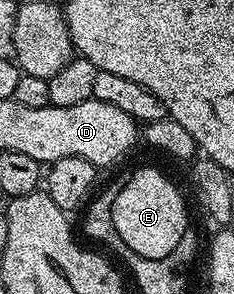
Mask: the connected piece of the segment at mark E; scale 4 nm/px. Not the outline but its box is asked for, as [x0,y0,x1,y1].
[116,167,187,257]

